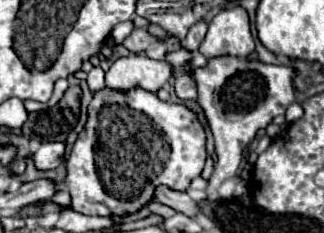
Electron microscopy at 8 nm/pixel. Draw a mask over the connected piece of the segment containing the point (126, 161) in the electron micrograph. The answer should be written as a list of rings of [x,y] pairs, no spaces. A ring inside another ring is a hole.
[[[101,89],[89,103],[89,119],[79,133],[73,151],[67,159],[65,187],[71,195],[71,209],[83,215],[101,217],[125,217],[127,213],[139,213],[153,201],[157,185],[167,185],[175,191],[187,191],[191,181],[201,175],[205,165],[207,133],[197,113],[183,103],[161,101],[155,93],[135,89],[127,93]]]

